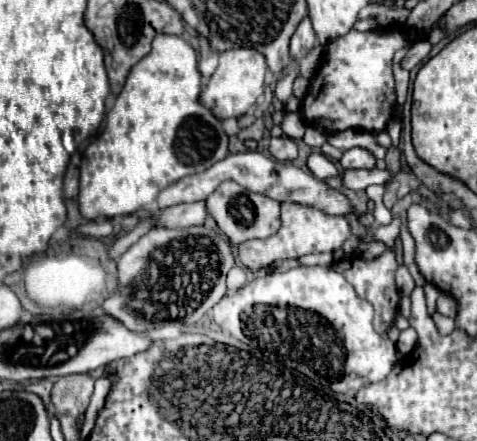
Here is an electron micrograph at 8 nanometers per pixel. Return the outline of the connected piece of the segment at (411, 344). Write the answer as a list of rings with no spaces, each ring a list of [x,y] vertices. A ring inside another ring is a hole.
[[[409,326],[409,328],[403,330],[401,336],[399,336],[399,342],[397,342],[397,354],[399,354],[399,356],[409,354],[409,352],[415,348],[415,344],[417,344],[417,332],[415,332],[415,328]]]

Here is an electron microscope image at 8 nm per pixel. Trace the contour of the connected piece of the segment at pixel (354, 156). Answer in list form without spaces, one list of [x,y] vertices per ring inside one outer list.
[[[365,148],[345,150],[341,158],[343,168],[375,168],[375,164],[377,164],[377,158]]]

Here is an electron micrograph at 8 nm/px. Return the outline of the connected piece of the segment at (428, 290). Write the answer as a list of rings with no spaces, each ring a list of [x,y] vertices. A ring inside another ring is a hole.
[[[426,283],[424,286],[424,292],[426,296],[428,312],[430,316],[432,316],[435,312],[436,300],[441,294],[441,291],[437,287],[433,286],[433,284]]]

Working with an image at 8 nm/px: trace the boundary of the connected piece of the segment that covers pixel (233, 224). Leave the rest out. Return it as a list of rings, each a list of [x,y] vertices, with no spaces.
[[[233,180],[221,182],[217,186],[217,190],[205,202],[207,202],[209,214],[215,218],[221,232],[233,244],[241,244],[241,242],[247,242],[251,238],[269,238],[269,236],[277,234],[277,230],[281,228],[281,204],[267,198],[267,196],[249,192]]]

